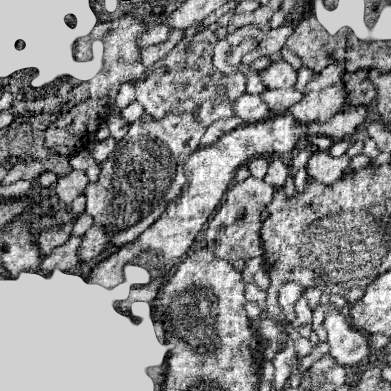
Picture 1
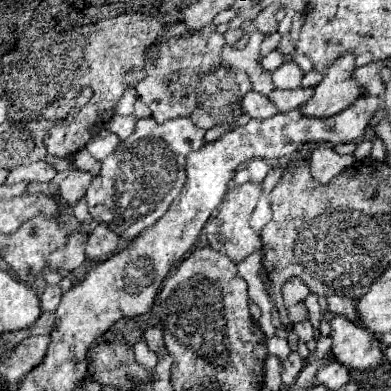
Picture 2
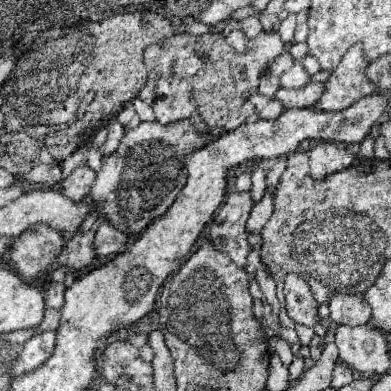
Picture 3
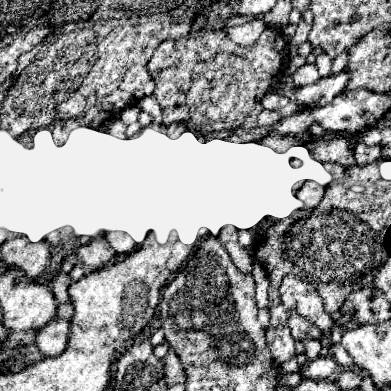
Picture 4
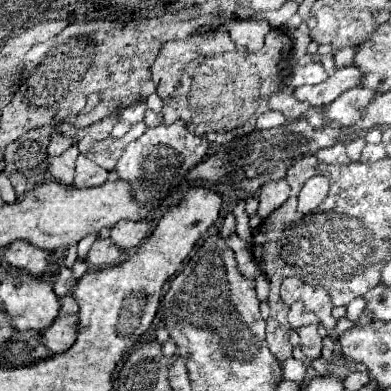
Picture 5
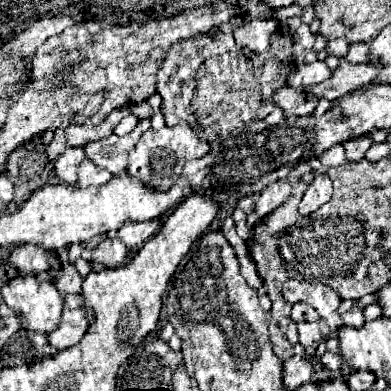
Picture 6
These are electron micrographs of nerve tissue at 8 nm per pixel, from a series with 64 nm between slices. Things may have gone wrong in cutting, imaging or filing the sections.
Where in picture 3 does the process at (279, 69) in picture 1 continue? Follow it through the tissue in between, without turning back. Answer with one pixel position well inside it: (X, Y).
(297, 77)

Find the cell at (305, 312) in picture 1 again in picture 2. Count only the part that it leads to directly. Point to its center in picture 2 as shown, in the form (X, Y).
(305, 330)

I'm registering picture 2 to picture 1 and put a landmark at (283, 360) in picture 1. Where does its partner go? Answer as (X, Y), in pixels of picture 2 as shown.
(283, 360)

